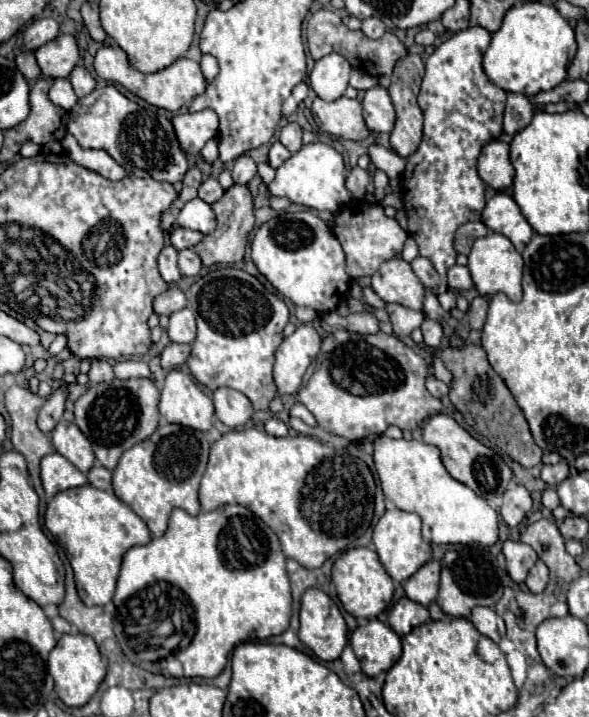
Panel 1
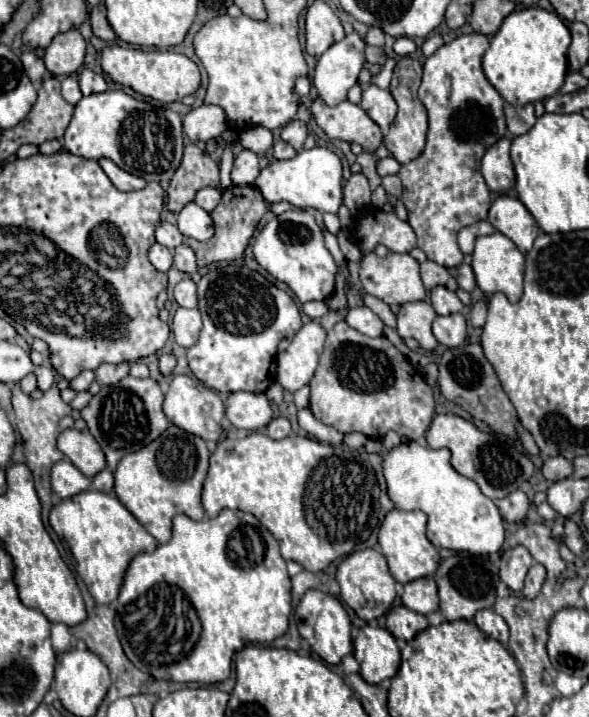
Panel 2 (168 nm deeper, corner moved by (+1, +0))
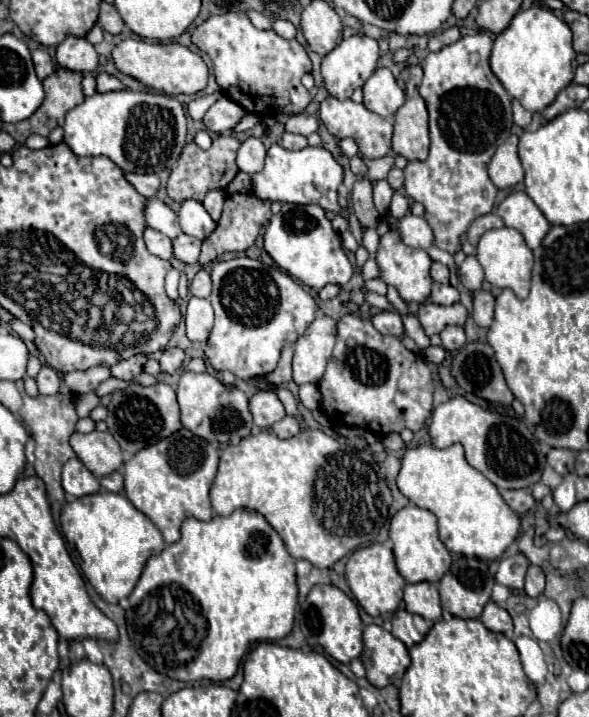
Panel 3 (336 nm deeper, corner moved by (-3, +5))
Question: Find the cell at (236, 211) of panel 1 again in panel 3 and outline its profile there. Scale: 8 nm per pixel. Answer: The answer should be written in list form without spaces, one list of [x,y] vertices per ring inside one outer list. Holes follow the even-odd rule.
[[[230,194],[226,198],[224,204],[224,212],[222,218],[216,226],[216,230],[202,242],[202,252],[198,262],[204,266],[212,260],[216,260],[216,256],[224,254],[224,252],[242,252],[246,248],[250,248],[254,244],[254,240],[260,234],[260,228],[270,220],[272,212],[270,212],[270,202],[264,202],[252,194]]]

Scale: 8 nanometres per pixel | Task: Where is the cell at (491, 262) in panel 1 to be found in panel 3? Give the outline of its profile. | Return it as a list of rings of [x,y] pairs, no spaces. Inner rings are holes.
[[[498,228],[498,230],[488,230],[478,246],[476,246],[476,258],[480,260],[486,280],[496,286],[496,288],[512,288],[518,298],[526,298],[530,292],[530,274],[534,266],[534,256],[532,250],[526,246],[524,236],[514,230],[514,228]]]

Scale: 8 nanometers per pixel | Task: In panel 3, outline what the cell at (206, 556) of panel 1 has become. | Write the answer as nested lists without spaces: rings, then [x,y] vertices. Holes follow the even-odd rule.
[[[238,508],[230,516],[216,516],[210,522],[184,520],[182,538],[146,562],[128,598],[128,634],[136,652],[156,672],[174,680],[230,680],[252,642],[274,642],[292,632],[298,604],[294,564],[296,560],[288,554],[278,532],[258,512]]]

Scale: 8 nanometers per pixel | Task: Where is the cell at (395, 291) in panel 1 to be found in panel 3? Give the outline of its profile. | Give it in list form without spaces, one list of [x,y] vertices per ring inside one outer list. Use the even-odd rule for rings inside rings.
[[[390,226],[390,230],[380,236],[380,248],[378,248],[378,256],[376,256],[376,262],[380,266],[380,278],[394,286],[400,294],[400,298],[404,302],[426,302],[428,296],[430,296],[430,286],[432,286],[432,278],[430,278],[430,256],[426,250],[416,250],[416,248],[410,248],[402,242],[400,238],[400,232]]]

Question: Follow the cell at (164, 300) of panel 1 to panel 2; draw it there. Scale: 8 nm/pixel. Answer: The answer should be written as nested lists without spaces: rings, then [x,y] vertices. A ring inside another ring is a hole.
[[[190,279],[180,281],[174,287],[174,301],[180,307],[196,307],[196,285],[194,285],[194,281],[190,281]]]

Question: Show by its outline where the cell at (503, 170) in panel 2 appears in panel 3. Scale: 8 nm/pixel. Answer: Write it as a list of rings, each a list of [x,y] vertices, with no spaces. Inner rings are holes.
[[[510,136],[494,154],[494,158],[488,164],[490,180],[496,188],[512,188],[518,182],[524,180],[524,170],[518,160],[518,136]]]

